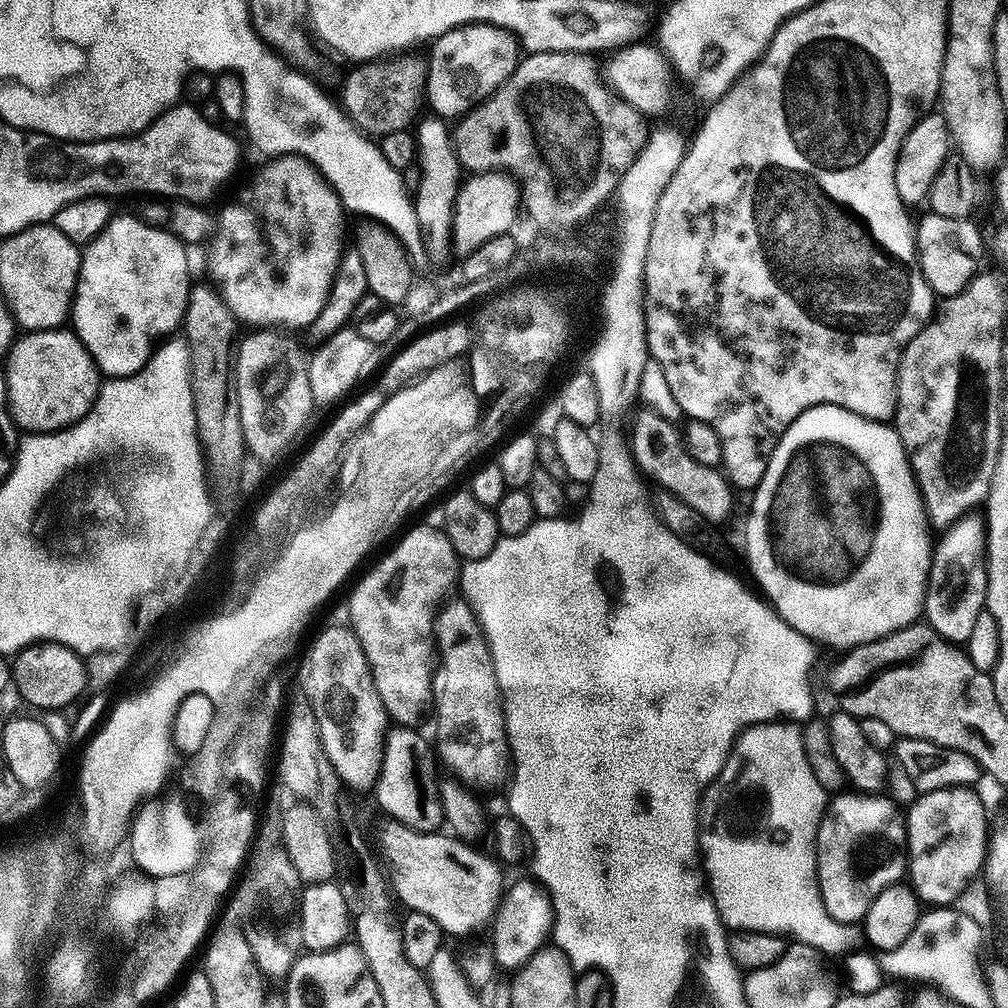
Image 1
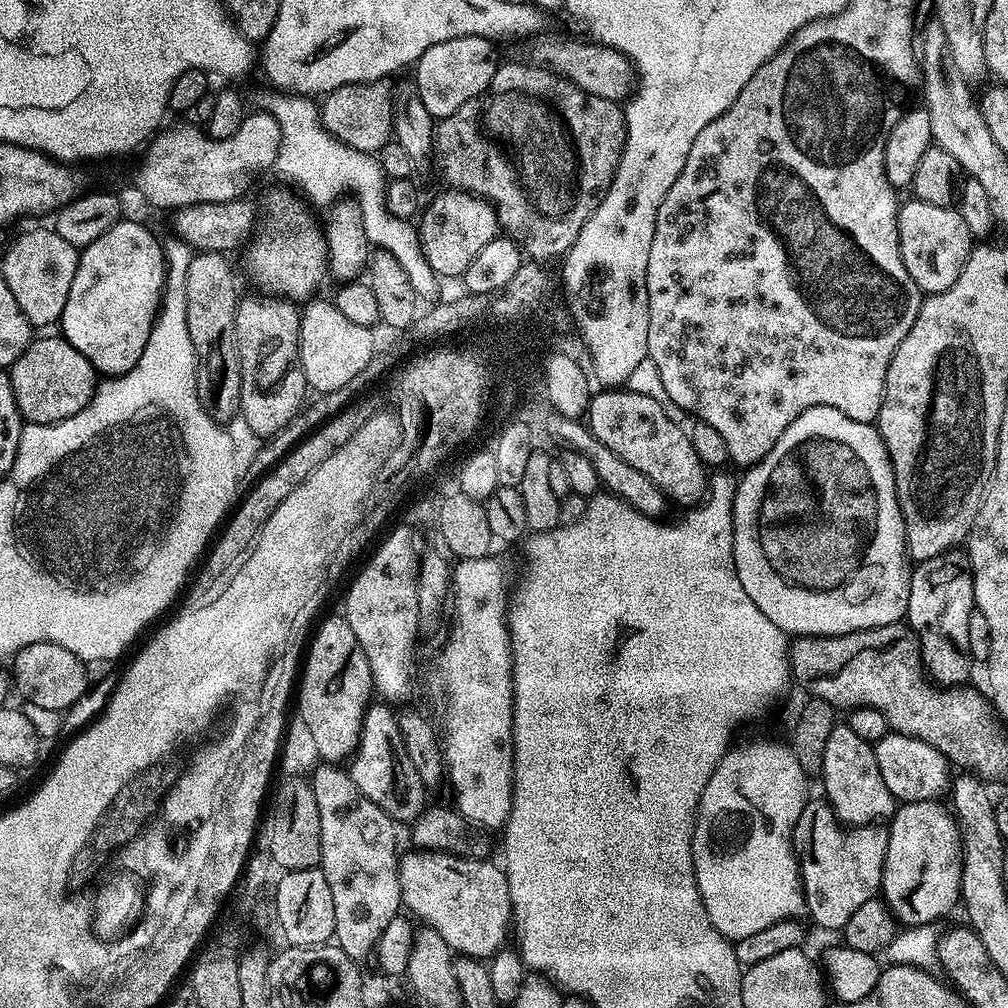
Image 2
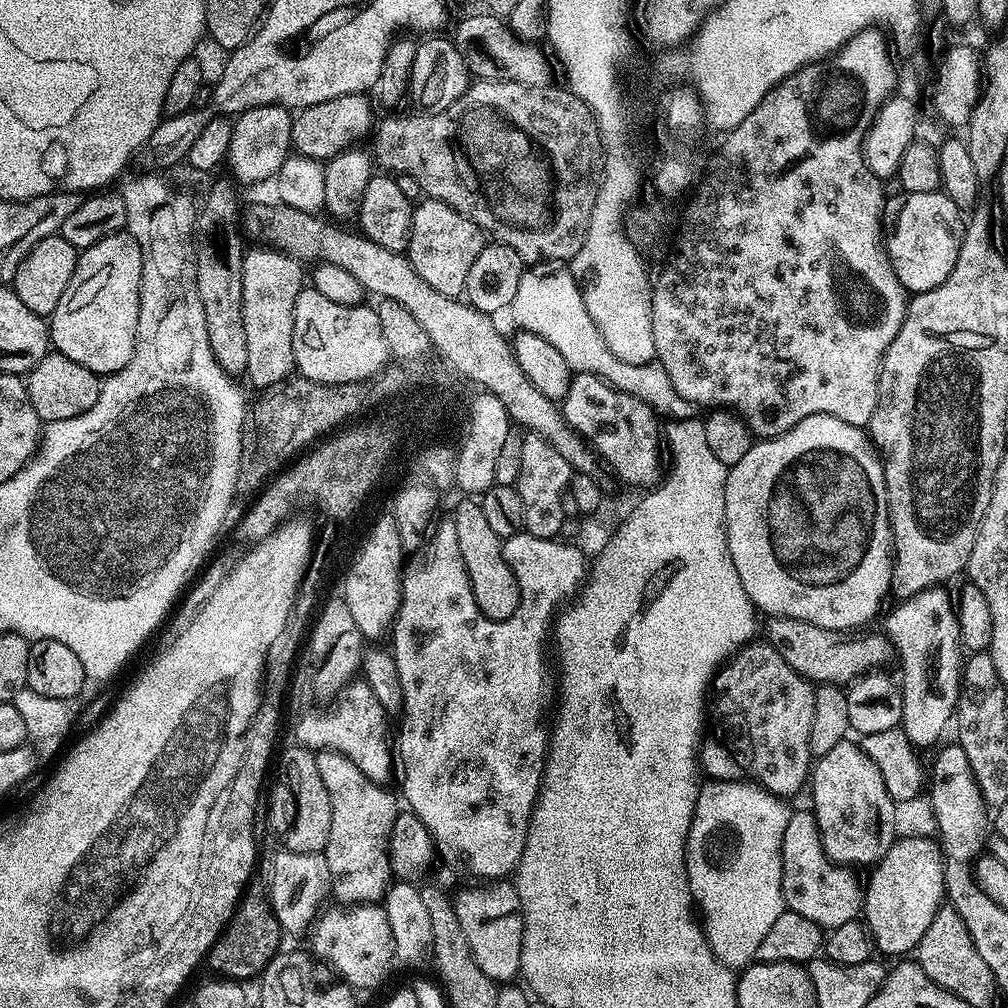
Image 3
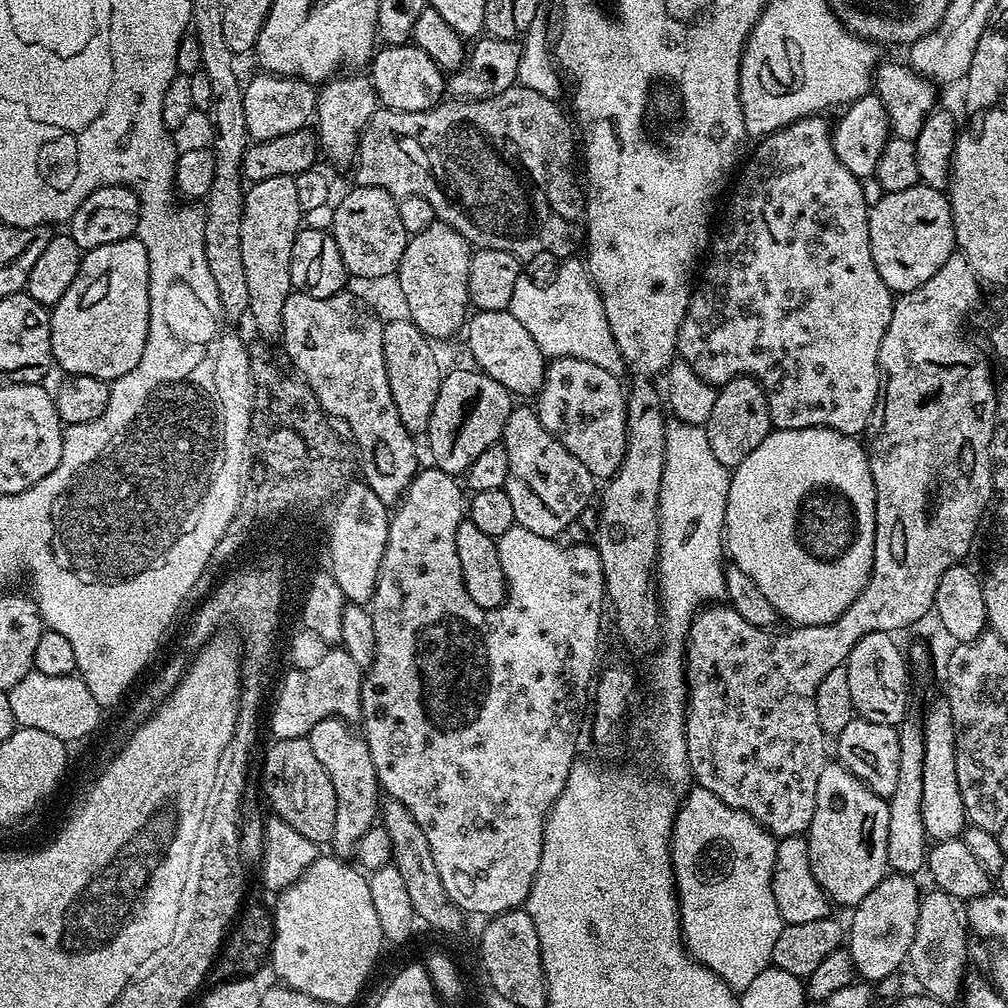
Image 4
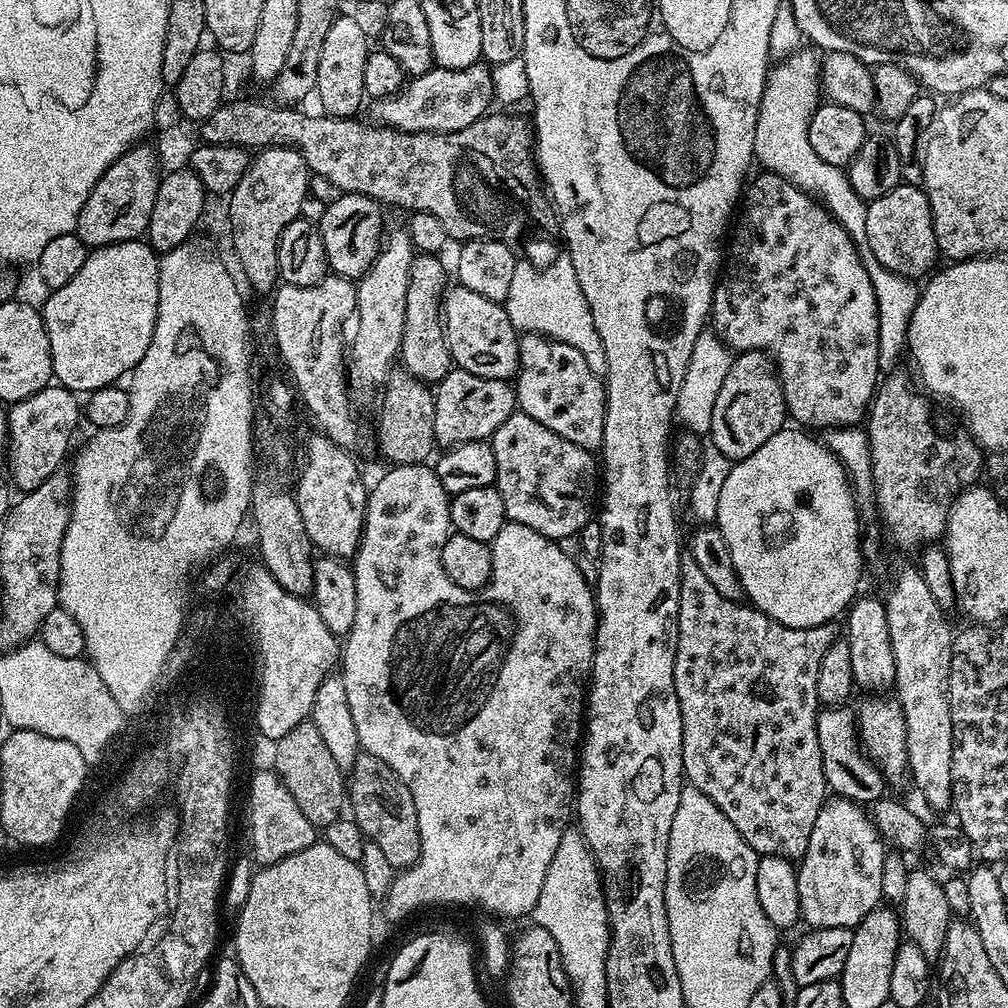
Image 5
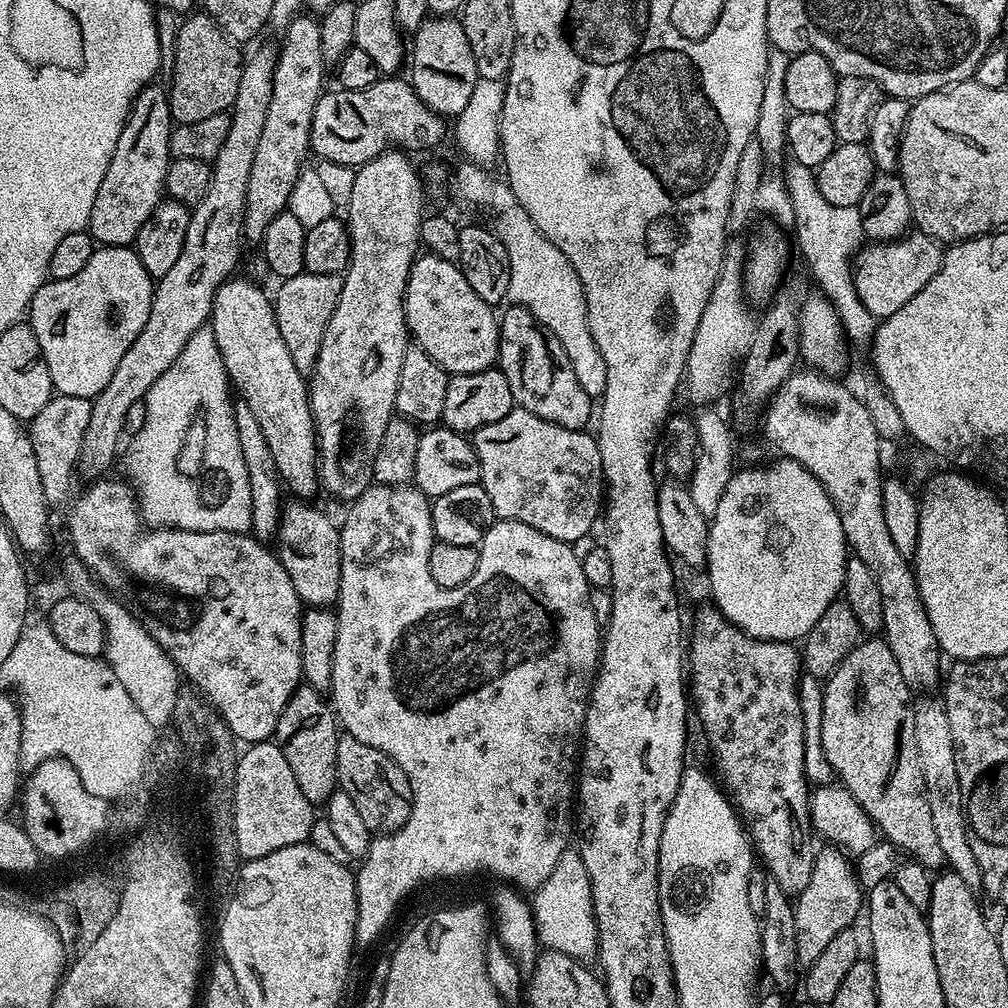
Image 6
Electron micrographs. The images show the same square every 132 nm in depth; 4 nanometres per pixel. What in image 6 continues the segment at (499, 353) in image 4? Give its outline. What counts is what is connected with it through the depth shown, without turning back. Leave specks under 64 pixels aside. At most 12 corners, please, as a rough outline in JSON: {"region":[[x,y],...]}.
{"region":[[420,254],[411,339],[449,374],[497,363],[500,325],[459,263]]}

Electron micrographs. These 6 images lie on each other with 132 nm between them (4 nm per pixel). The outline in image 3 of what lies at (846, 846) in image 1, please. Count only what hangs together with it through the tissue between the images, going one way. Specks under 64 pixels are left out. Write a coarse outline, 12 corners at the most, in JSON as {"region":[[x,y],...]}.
{"region":[[816,816],[782,838],[787,911],[831,930],[862,912],[862,884],[824,852]]}

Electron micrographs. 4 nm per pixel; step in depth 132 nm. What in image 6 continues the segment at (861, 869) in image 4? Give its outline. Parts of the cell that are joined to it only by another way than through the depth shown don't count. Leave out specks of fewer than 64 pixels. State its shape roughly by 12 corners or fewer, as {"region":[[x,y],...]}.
{"region":[[843,848],[816,853],[795,897],[797,962],[818,962],[866,904]]}

